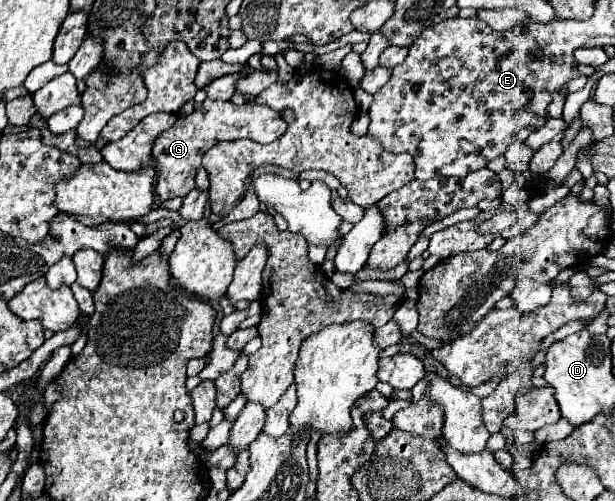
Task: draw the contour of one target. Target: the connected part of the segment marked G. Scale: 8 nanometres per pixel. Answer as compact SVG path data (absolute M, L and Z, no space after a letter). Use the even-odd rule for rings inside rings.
M204 100L204 106L192 112L186 118L178 118L166 132L158 136L154 142L154 158L158 160L158 176L156 176L156 194L160 200L168 200L174 196L186 196L194 188L194 172L202 164L204 152L208 152L216 142L222 140L238 140L250 138L260 144L270 144L272 140L280 138L286 132L286 120L280 112L272 110L266 104L242 104L236 106L234 102L222 100Z

